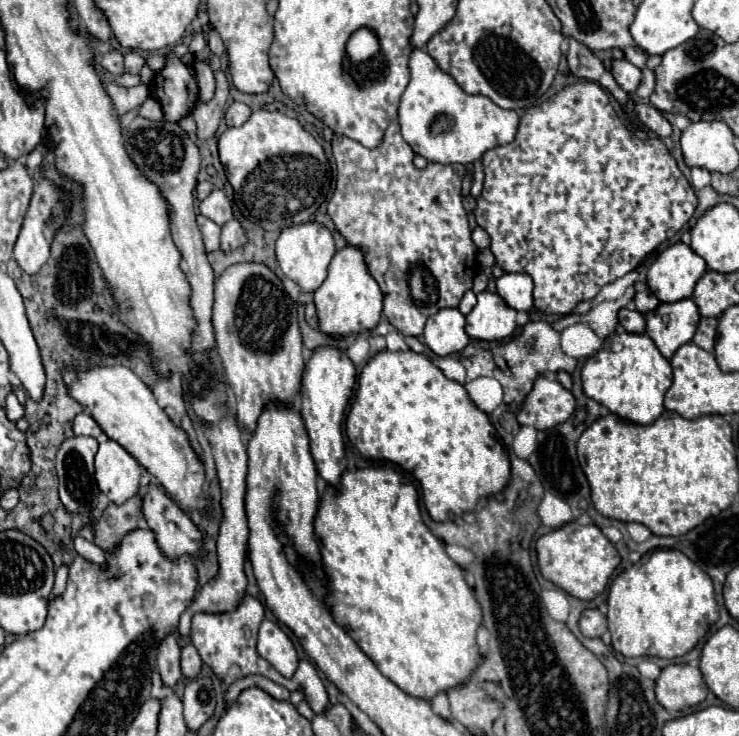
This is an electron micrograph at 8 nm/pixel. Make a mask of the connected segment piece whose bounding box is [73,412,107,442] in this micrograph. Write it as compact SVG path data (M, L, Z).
M81 412L81 414L75 416L75 420L73 420L73 434L75 436L91 436L91 438L95 438L99 442L107 440L107 436L99 428L99 424L87 412Z

